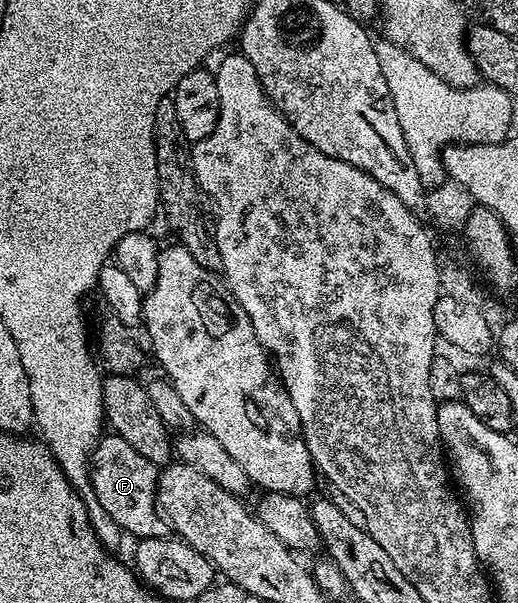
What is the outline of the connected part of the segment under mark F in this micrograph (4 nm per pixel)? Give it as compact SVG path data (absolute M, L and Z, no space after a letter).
M113 433L103 434L90 454L90 480L96 493L96 501L120 525L128 529L134 538L164 539L171 534L172 528L166 521L158 505L159 464L148 461L148 457L136 453L124 437Z

